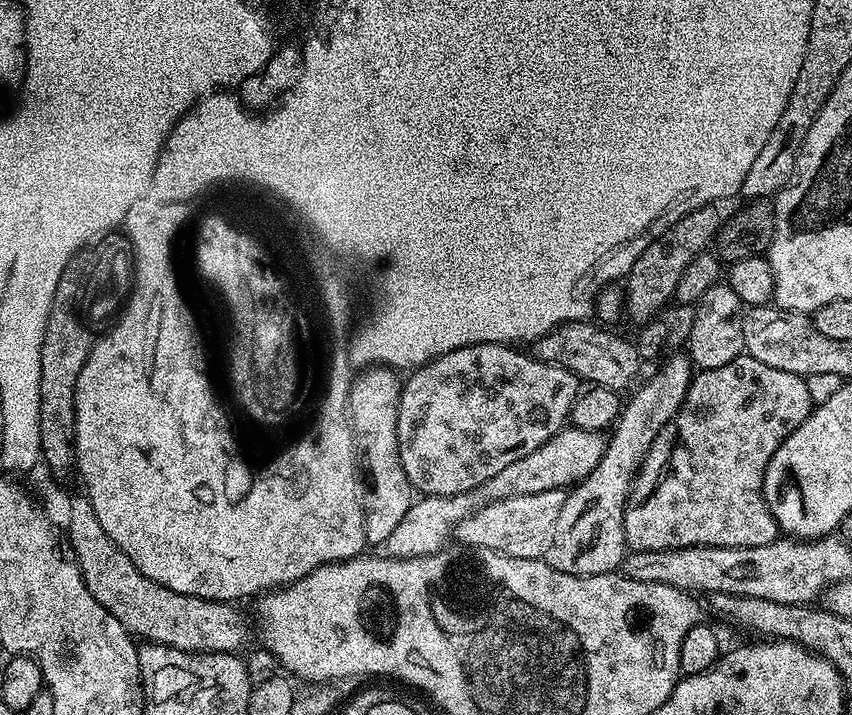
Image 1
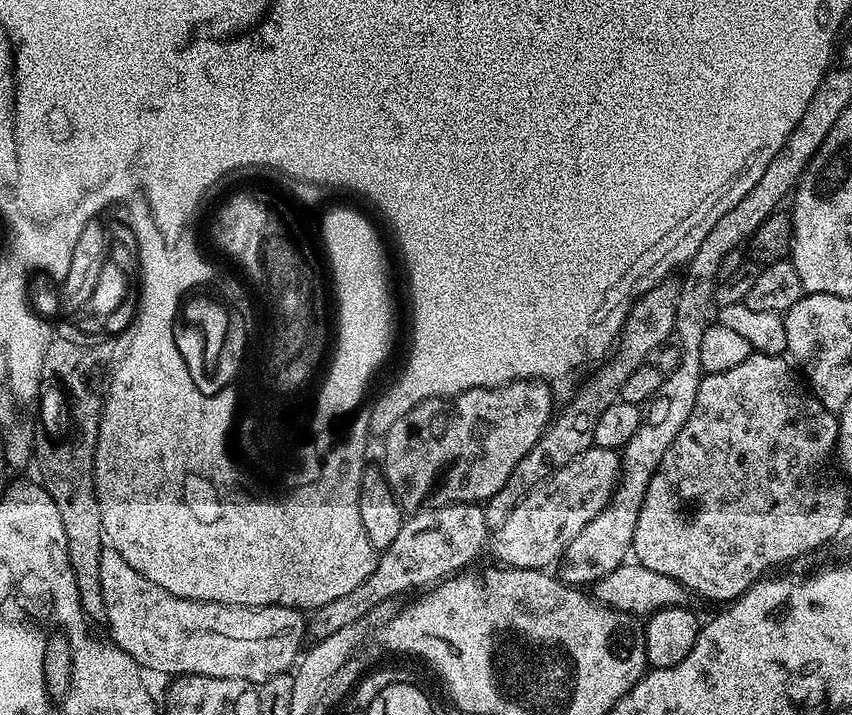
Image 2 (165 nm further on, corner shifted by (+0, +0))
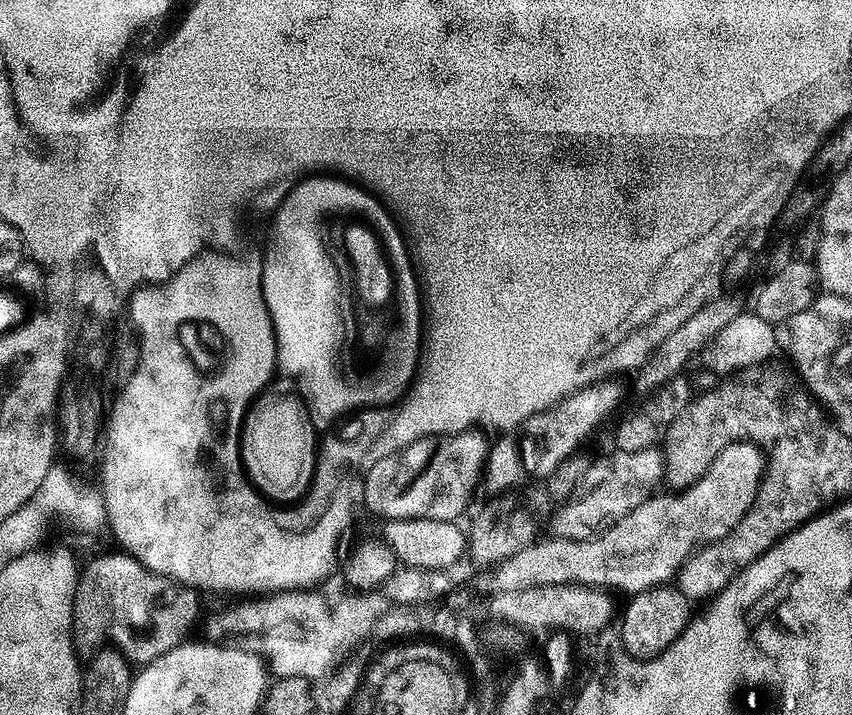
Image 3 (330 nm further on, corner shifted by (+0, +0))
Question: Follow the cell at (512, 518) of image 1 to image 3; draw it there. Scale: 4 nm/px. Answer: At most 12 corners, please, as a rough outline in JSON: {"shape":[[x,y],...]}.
{"shape":[[659,447],[609,452],[546,524],[589,540],[661,487]]}

